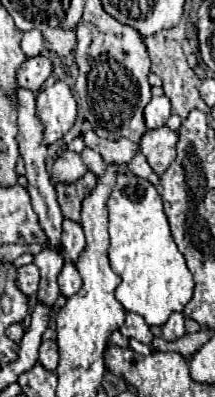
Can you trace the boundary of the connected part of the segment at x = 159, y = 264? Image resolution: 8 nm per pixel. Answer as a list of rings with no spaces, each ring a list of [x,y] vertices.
[[[117,172],[117,182],[107,200],[107,210],[111,234],[109,260],[111,268],[121,276],[115,298],[125,310],[143,316],[149,326],[163,326],[165,320],[169,320],[173,312],[181,312],[193,296],[193,278],[169,232],[163,200],[149,180]]]

